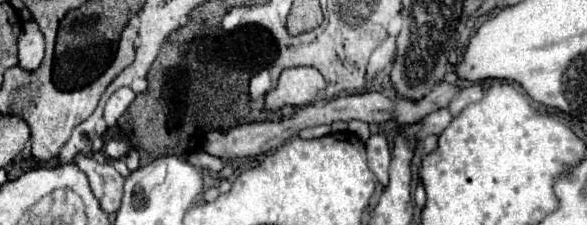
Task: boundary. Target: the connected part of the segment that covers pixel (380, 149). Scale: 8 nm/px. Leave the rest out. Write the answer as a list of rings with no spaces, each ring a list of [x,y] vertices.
[[[375,133],[365,141],[365,147],[367,147],[369,169],[375,173],[377,181],[381,185],[387,185],[387,181],[389,181],[389,161],[391,161],[391,151],[389,151],[387,139],[383,135]]]

